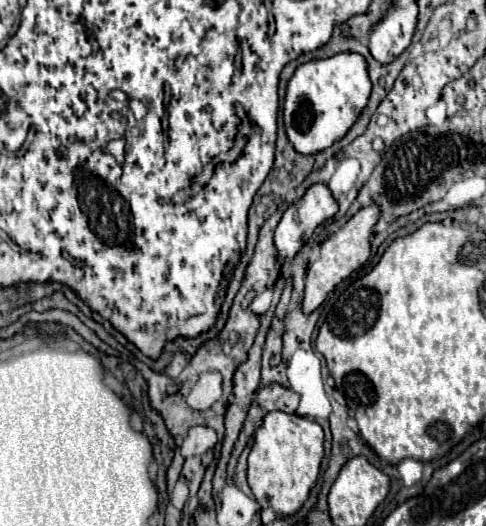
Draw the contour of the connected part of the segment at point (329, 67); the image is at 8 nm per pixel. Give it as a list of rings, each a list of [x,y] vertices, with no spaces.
[[[340,52],[330,58],[318,58],[300,64],[294,70],[292,78],[288,80],[288,90],[284,100],[284,126],[288,140],[292,142],[292,146],[296,146],[296,150],[300,150],[300,154],[316,154],[316,150],[324,150],[332,146],[358,120],[360,112],[364,110],[370,98],[370,90],[372,90],[372,82],[368,76],[368,64],[366,58],[358,52]]]

